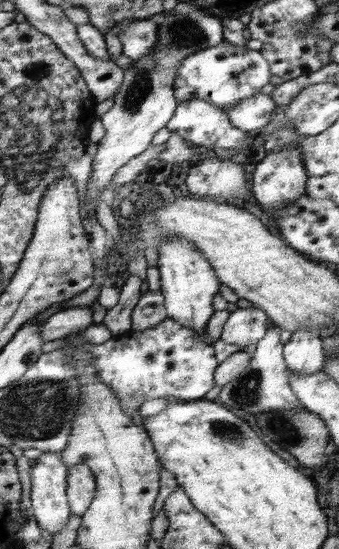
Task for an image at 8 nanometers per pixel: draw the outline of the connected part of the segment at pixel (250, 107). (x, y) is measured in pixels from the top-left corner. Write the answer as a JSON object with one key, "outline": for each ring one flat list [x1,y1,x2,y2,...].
{"outline":[[257,93,252,97,242,99,234,107,226,109,226,115,238,129,249,133,250,131,264,131,272,122,274,109,277,108,274,98,270,94]]}

